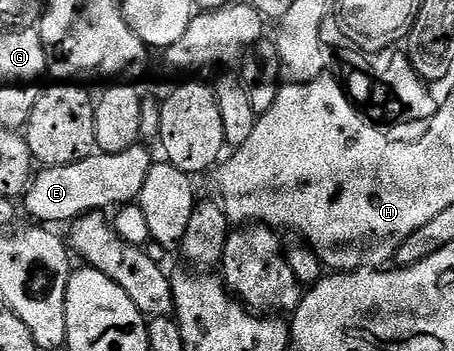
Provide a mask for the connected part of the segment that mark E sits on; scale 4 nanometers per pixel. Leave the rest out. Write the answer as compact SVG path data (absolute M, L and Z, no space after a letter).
M143 147L127 148L118 154L93 154L66 166L41 167L22 197L25 210L36 219L33 221L44 226L56 226L52 224L63 225L90 212L103 213L104 208L116 208L131 200L133 203L154 163L154 157Z

